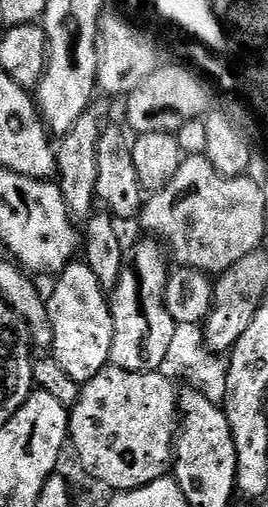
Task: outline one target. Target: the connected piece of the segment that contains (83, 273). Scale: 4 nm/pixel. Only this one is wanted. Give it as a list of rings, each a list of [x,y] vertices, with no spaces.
[[[84,262],[69,264],[59,275],[52,294],[48,295],[46,308],[49,312],[49,331],[53,336],[51,355],[65,374],[75,382],[84,384],[90,381],[102,368],[108,365],[114,340],[114,322],[104,288],[101,287],[94,271]]]

